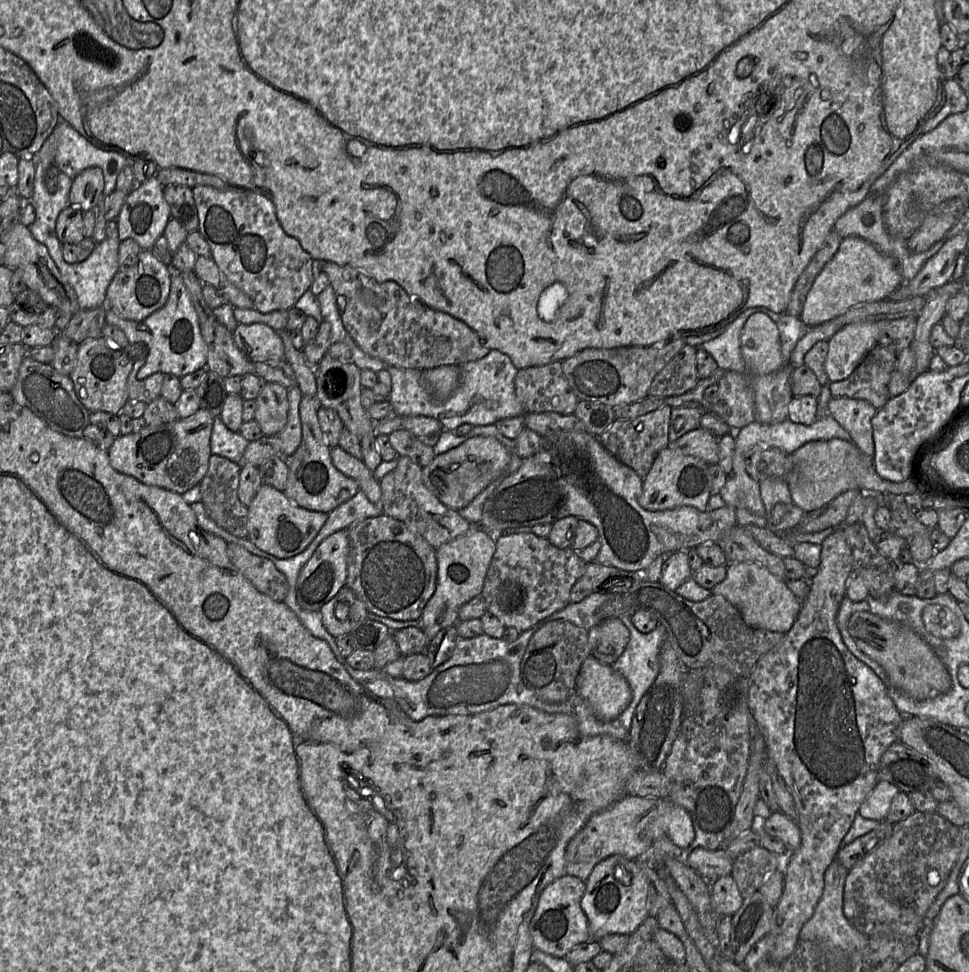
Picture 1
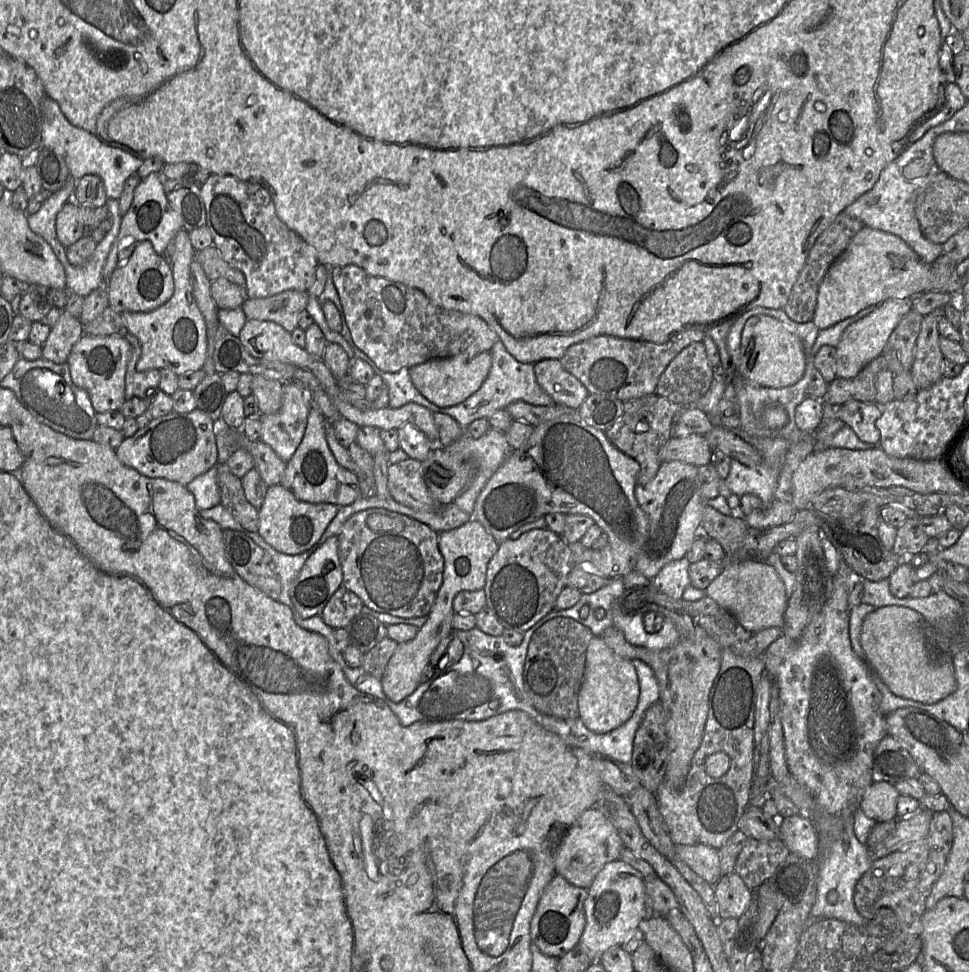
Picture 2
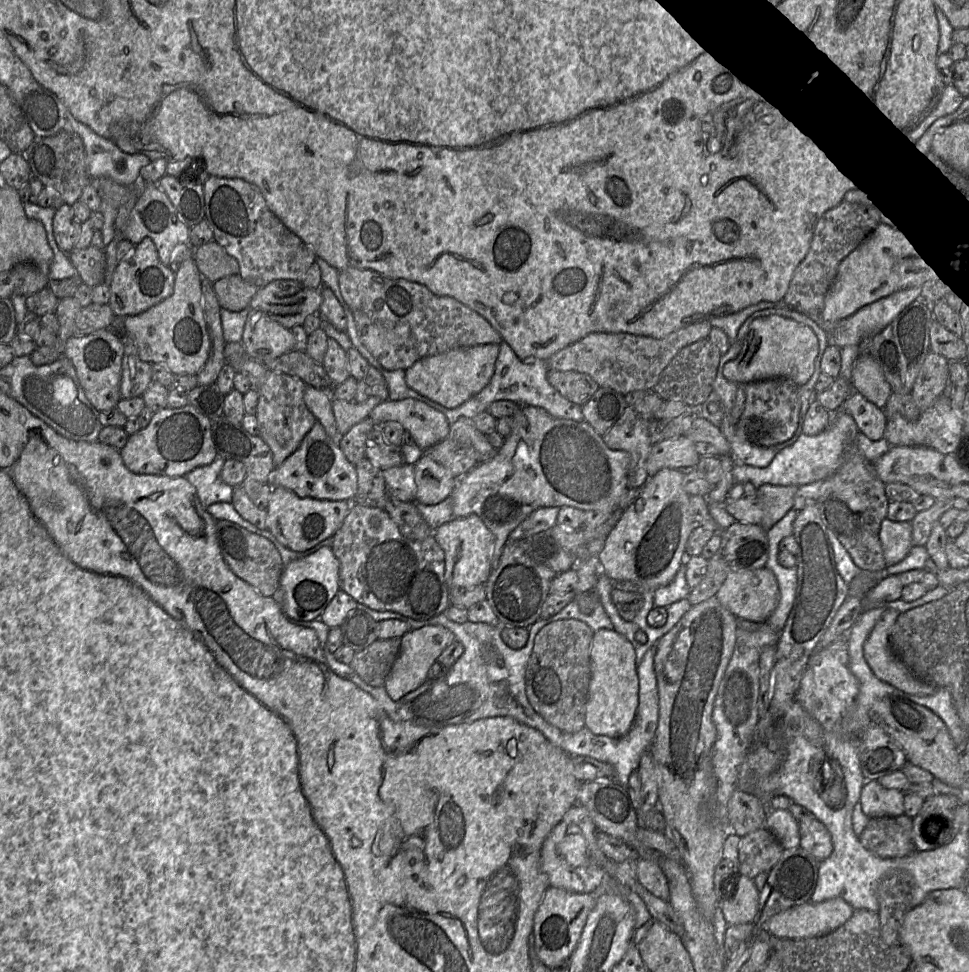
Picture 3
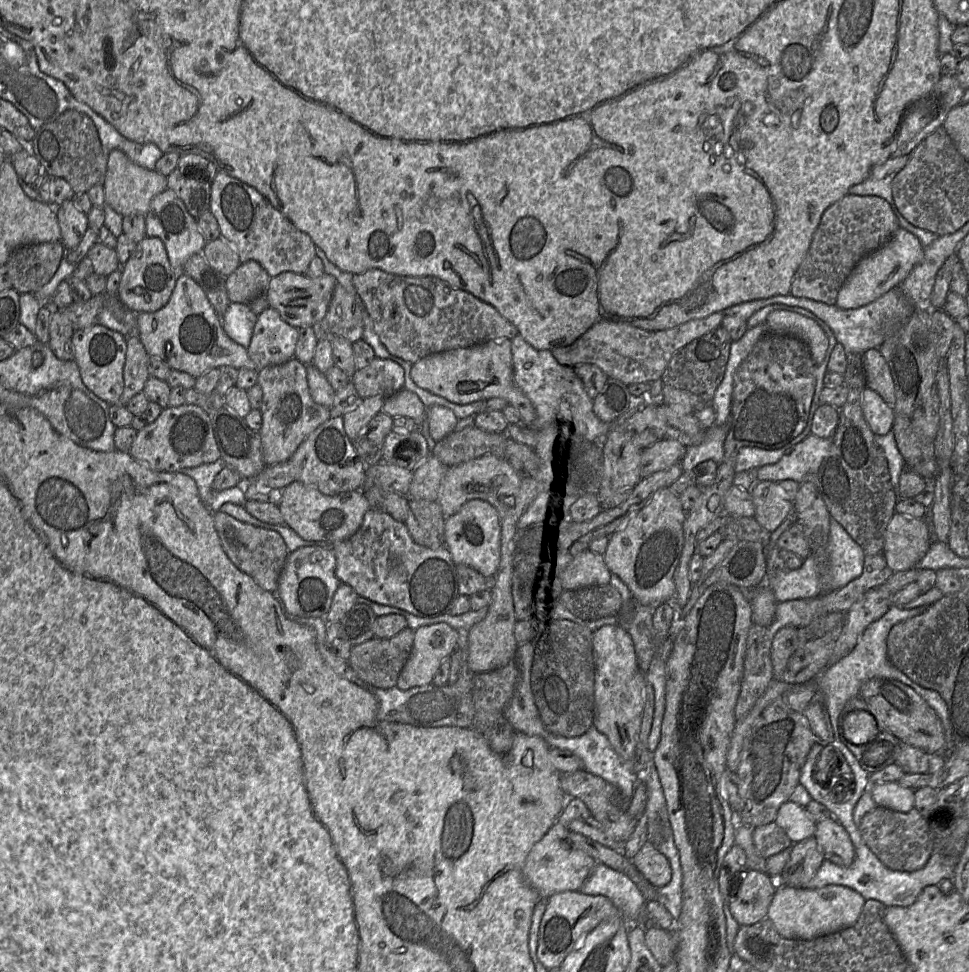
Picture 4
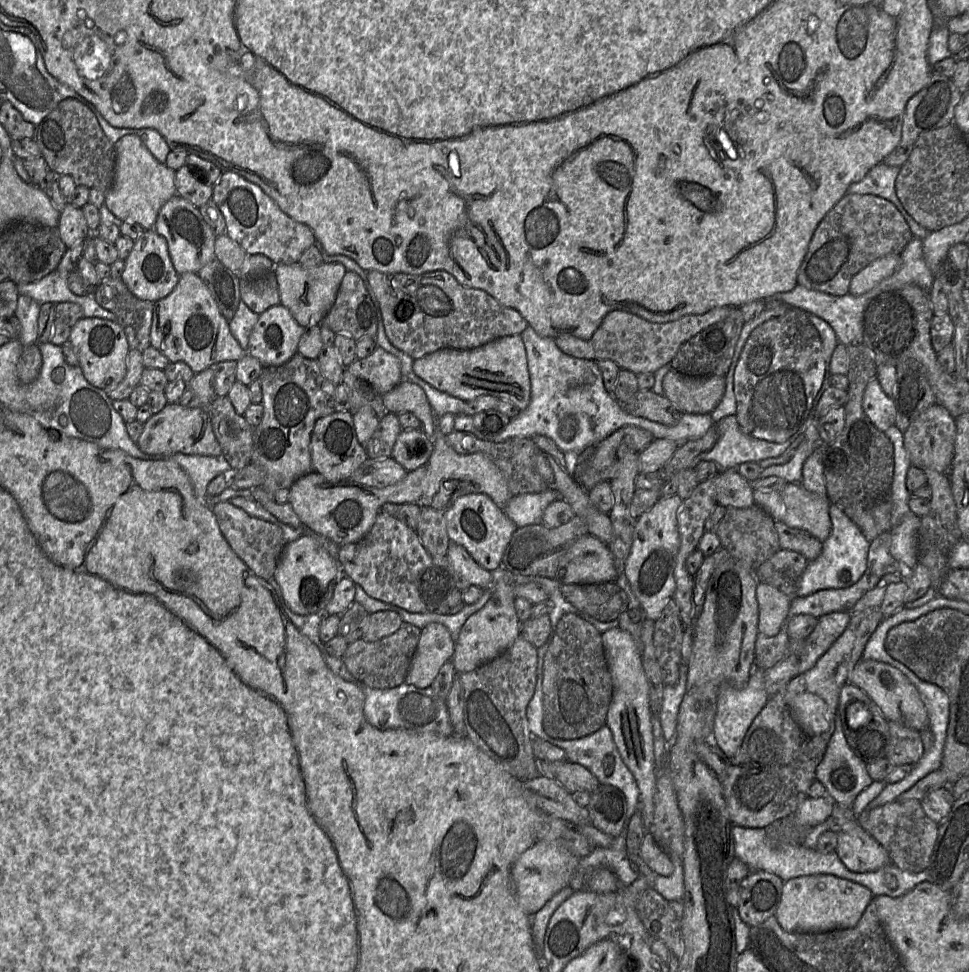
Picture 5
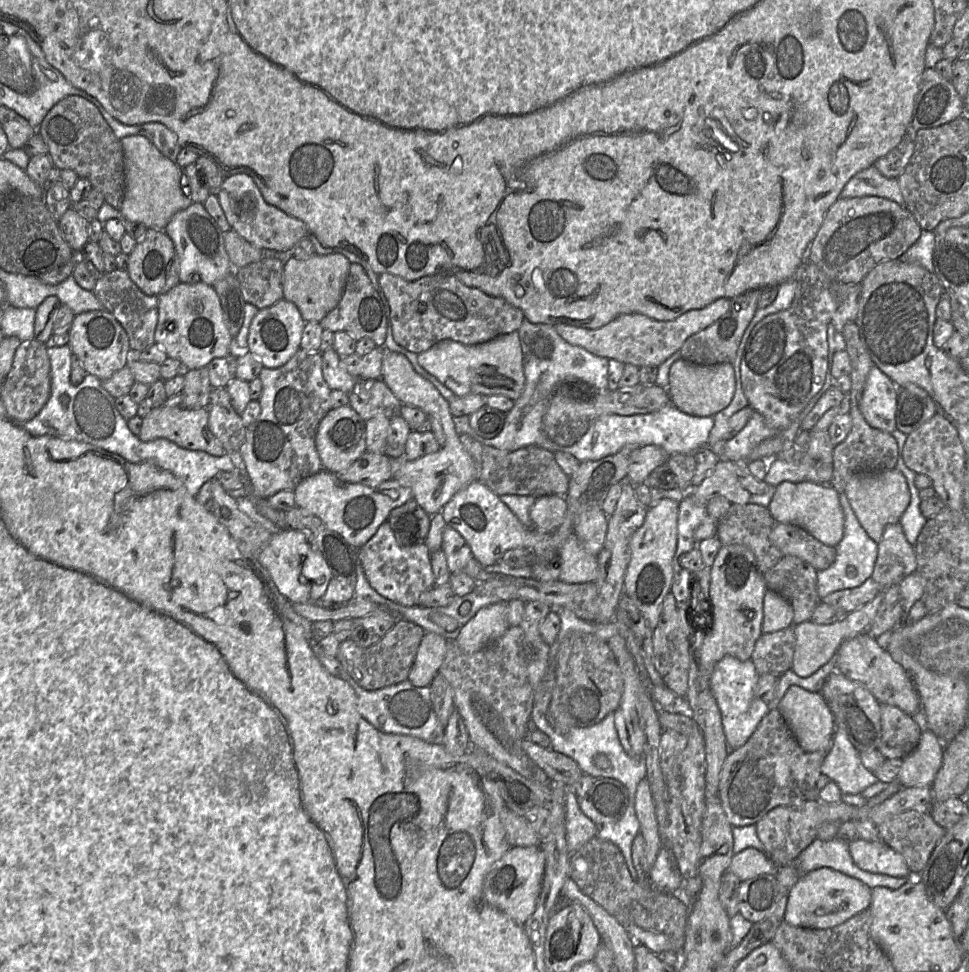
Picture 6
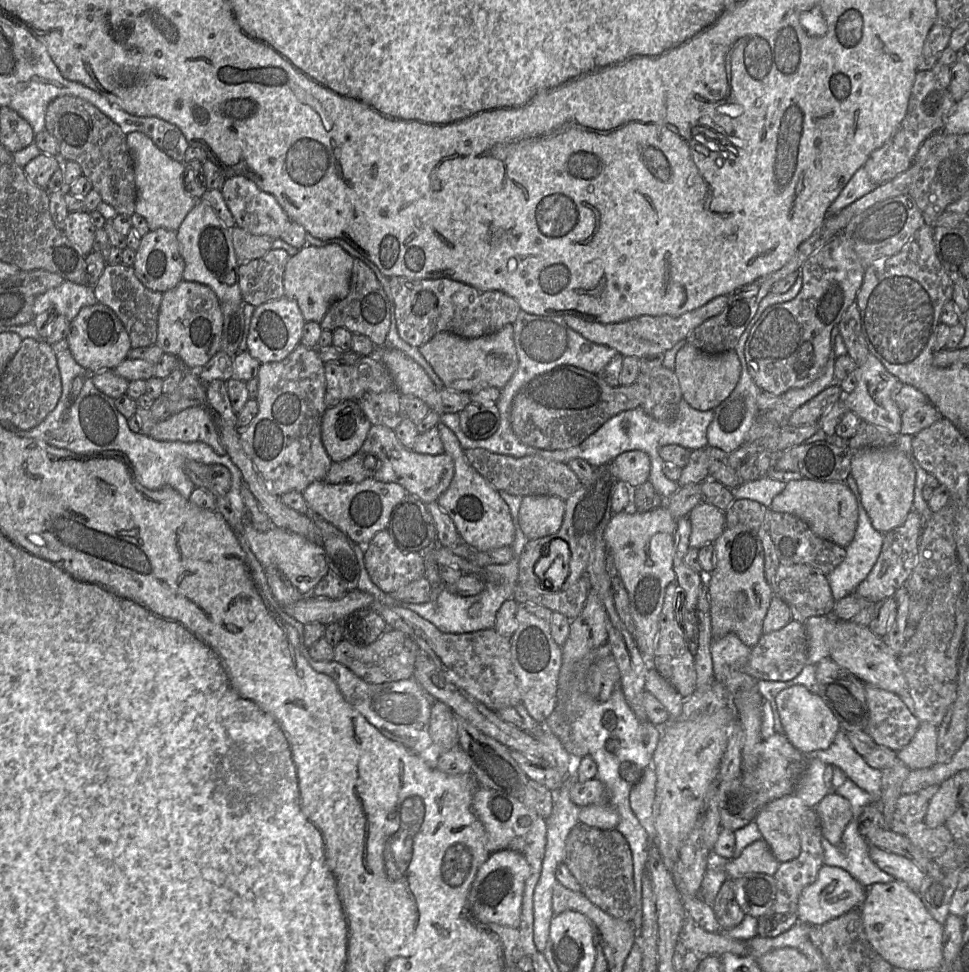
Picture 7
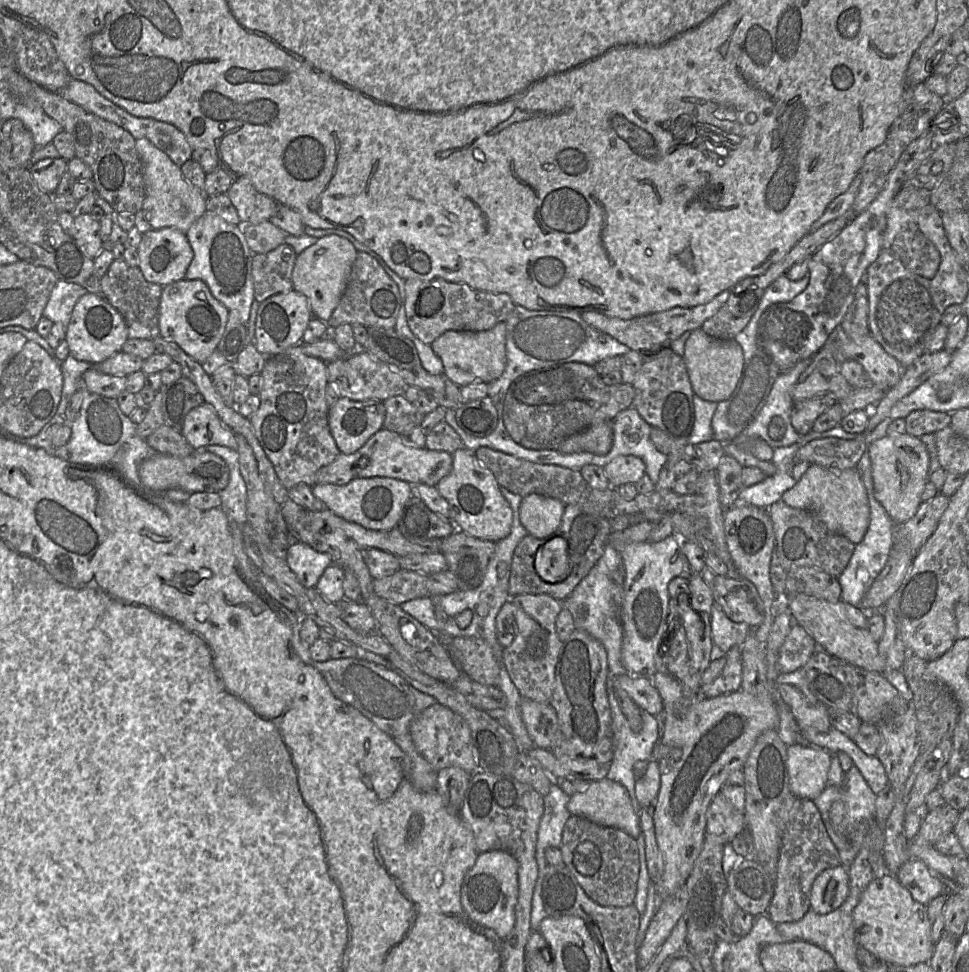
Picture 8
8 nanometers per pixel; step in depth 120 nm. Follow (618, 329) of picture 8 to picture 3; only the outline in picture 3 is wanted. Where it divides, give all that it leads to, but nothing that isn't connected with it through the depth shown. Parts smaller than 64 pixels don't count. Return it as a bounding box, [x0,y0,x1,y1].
[548,320,713,395]

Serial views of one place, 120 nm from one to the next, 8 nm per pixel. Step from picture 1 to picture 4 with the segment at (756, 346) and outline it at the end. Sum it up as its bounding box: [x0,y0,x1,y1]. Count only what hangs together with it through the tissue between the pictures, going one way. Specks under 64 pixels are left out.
[765,310,828,366]

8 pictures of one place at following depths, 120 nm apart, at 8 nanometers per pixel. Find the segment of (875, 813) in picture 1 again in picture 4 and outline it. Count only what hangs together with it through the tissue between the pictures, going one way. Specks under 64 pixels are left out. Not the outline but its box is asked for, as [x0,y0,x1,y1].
[869,782,915,813]

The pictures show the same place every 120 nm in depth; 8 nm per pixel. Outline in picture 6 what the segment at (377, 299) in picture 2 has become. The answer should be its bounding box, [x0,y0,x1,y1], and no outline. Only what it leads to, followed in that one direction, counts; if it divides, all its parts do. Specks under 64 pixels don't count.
[379,273,525,354]

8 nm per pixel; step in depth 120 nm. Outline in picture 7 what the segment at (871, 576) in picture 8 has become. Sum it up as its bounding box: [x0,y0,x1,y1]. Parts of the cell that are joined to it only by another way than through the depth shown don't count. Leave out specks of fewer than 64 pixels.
[826,501,884,601]

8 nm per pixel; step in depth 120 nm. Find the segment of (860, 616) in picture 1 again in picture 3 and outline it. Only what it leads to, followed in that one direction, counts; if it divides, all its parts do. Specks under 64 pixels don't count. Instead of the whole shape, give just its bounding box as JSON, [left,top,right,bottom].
[864,610,938,695]

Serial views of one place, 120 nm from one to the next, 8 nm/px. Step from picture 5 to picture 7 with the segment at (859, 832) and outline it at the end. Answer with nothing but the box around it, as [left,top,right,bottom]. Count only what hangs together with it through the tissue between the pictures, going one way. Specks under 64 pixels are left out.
[869,846,926,893]

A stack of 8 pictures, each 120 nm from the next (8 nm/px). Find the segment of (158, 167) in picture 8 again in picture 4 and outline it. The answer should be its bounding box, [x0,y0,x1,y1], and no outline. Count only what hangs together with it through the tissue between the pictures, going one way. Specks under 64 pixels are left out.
[103,149,167,216]

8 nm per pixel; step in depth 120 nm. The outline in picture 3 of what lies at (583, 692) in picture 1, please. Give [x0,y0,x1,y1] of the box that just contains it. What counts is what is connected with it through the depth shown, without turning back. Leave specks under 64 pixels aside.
[585,629,639,737]

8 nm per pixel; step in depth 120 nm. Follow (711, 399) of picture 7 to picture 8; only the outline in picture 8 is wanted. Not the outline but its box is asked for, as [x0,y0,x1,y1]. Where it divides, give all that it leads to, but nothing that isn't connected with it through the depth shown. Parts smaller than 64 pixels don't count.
[683,327,744,403]

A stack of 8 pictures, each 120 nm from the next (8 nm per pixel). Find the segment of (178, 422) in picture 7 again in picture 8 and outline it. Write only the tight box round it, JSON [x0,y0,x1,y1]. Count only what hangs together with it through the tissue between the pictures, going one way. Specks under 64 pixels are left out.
[180,404,237,450]

